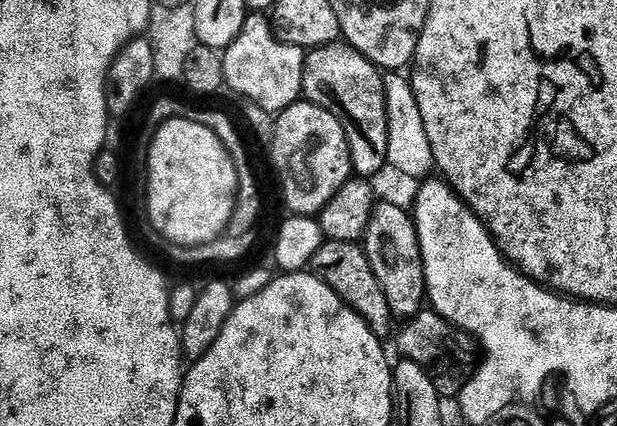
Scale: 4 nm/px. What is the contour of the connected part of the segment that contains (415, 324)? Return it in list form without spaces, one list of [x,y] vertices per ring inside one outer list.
[[[425,309],[415,319],[405,322],[399,328],[400,355],[419,363],[432,376],[441,396],[455,396],[462,384],[473,374],[472,350],[477,350],[478,344],[471,335],[461,334],[452,324],[447,323],[441,315],[431,309]]]

